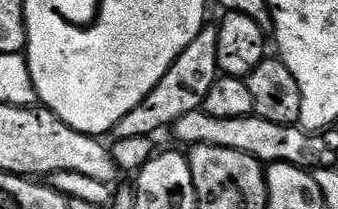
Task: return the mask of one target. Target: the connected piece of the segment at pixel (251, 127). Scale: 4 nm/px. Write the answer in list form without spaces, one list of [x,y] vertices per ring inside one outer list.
[[[204,108],[191,111],[191,115],[183,115],[171,126],[171,133],[181,147],[210,145],[211,147],[231,147],[235,151],[243,151],[262,163],[291,163],[302,167],[312,166],[314,138],[297,125],[280,125],[267,123],[267,119],[259,116],[240,117],[239,119],[215,119],[215,115],[207,115]]]

